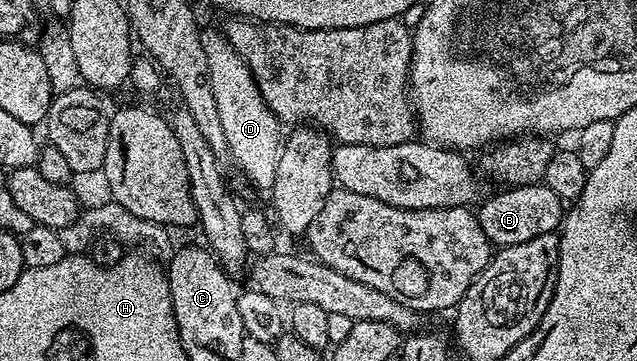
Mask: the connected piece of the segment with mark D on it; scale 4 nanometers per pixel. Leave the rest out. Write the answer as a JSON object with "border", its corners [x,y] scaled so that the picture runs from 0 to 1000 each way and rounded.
{"border":[[[320,75],[314,83],[317,130],[325,163],[325,208],[333,241],[333,260],[339,280],[339,296],[345,319],[345,338],[358,391],[363,438],[378,457],[385,485],[405,518],[414,529],[425,526],[430,507],[430,490],[435,485],[436,440],[440,438],[440,404],[443,399],[441,338],[429,319],[416,277],[411,274],[408,244],[403,241],[397,202],[392,197],[388,175],[380,166],[366,136],[366,125],[350,97],[347,83],[336,75]]]}

